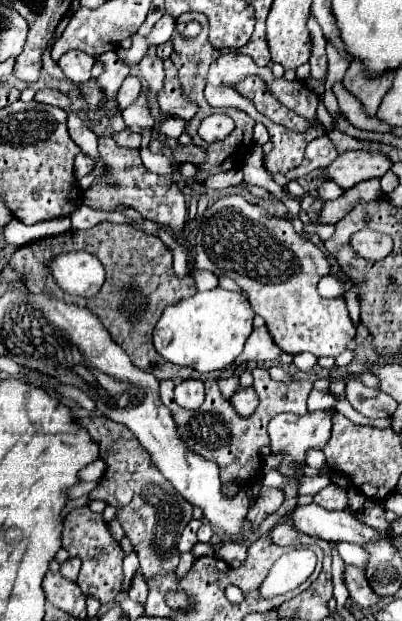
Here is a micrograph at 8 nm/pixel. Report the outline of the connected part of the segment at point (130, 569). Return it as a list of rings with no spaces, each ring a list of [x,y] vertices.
[[[132,551],[128,557],[124,557],[124,585],[122,585],[122,591],[128,591],[134,575],[138,573],[138,558],[137,554]]]

